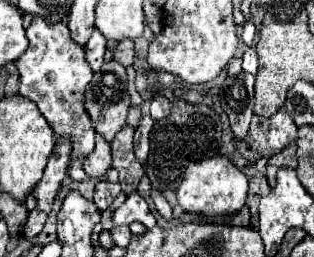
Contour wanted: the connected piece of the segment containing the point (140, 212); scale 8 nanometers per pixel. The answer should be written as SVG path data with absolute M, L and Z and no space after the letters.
M138 191L130 193L128 199L124 201L124 205L112 213L112 223L114 225L130 225L132 221L140 221L148 229L156 225L156 219L150 213L150 207L148 207L146 199Z

